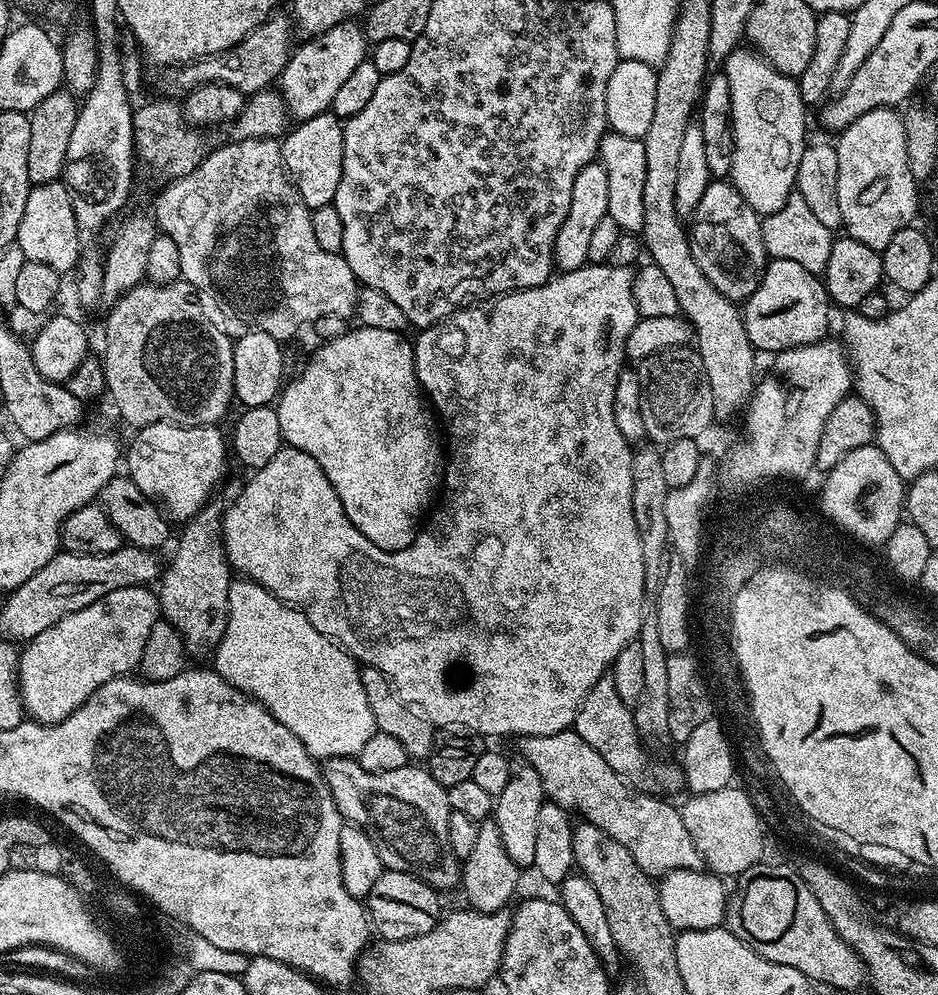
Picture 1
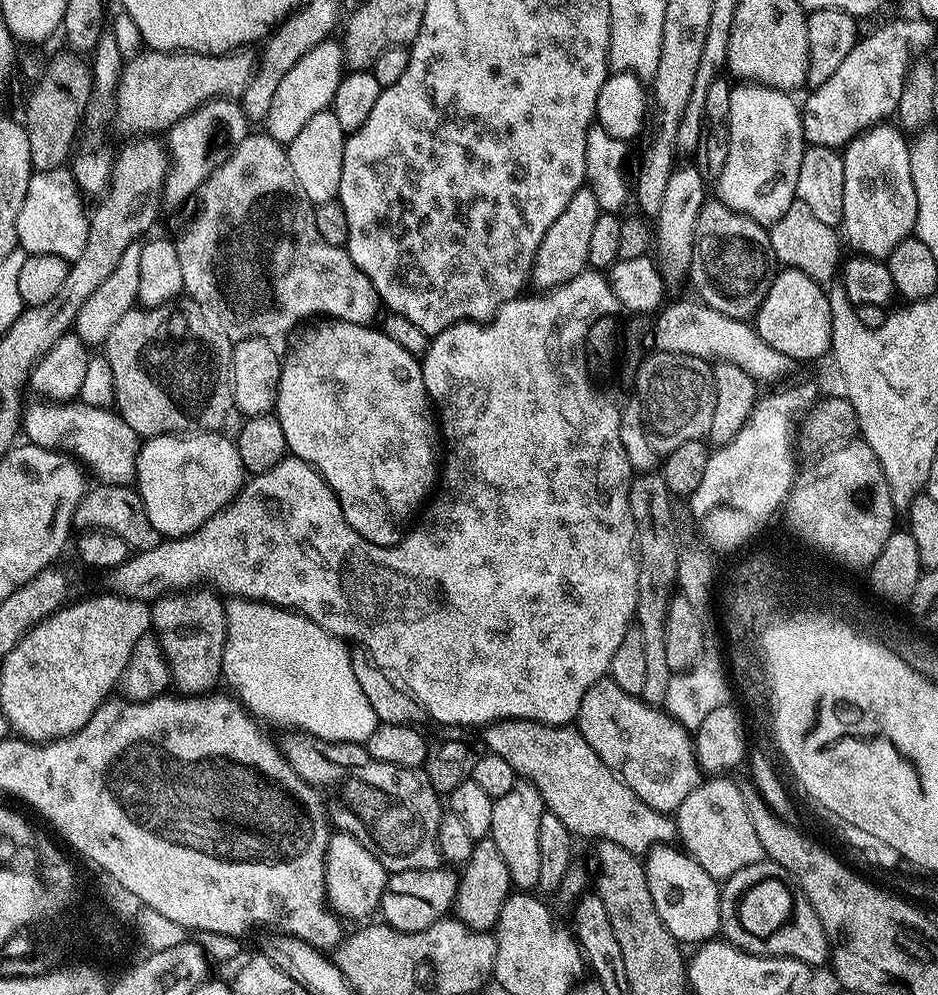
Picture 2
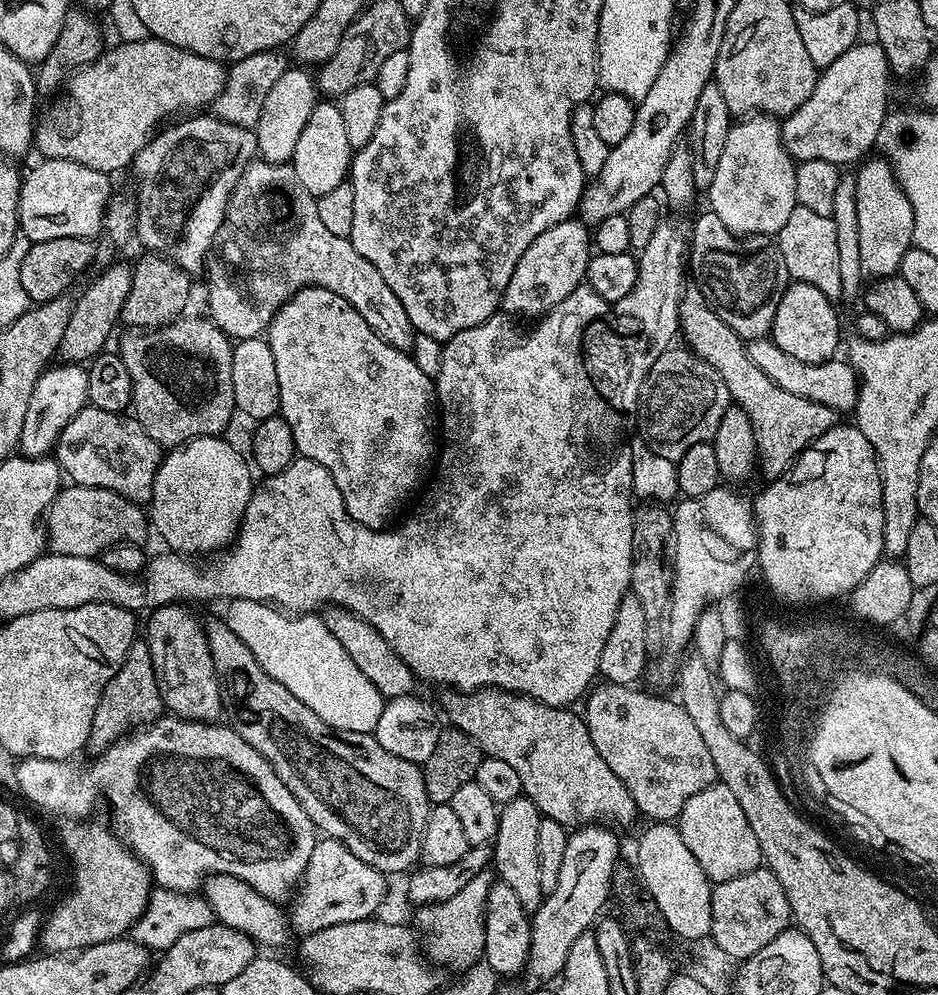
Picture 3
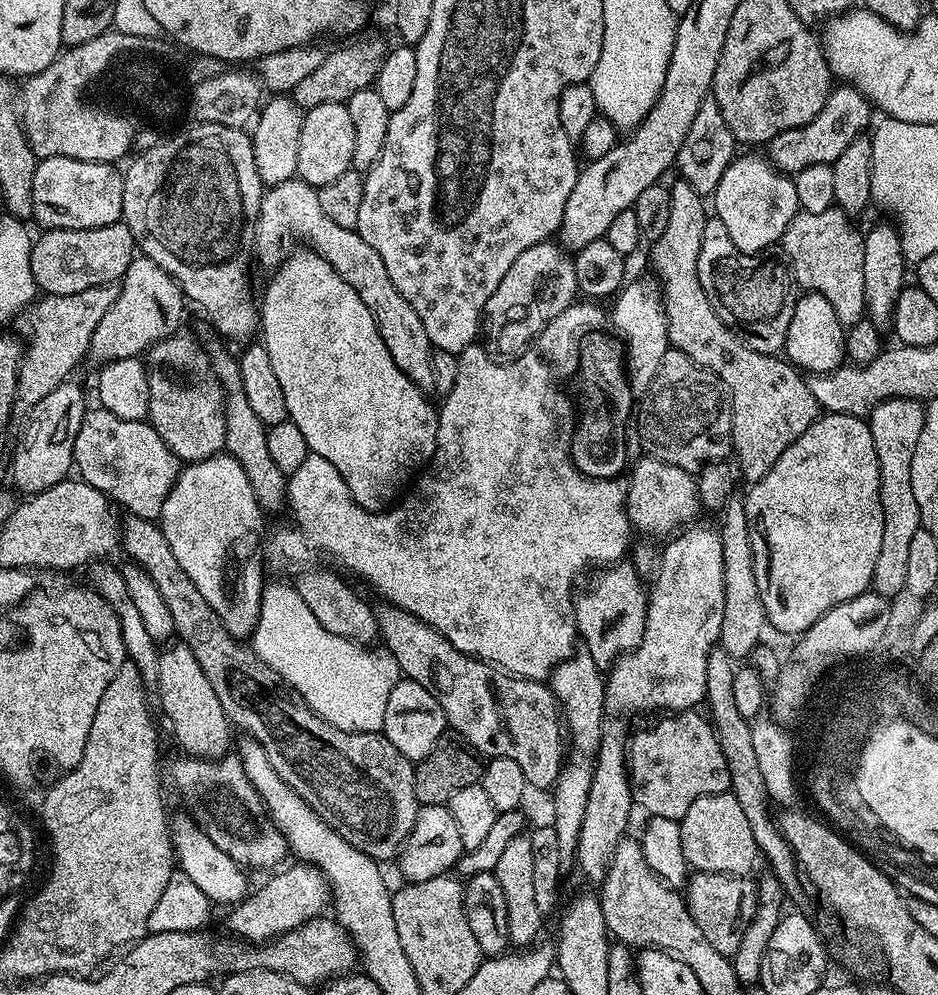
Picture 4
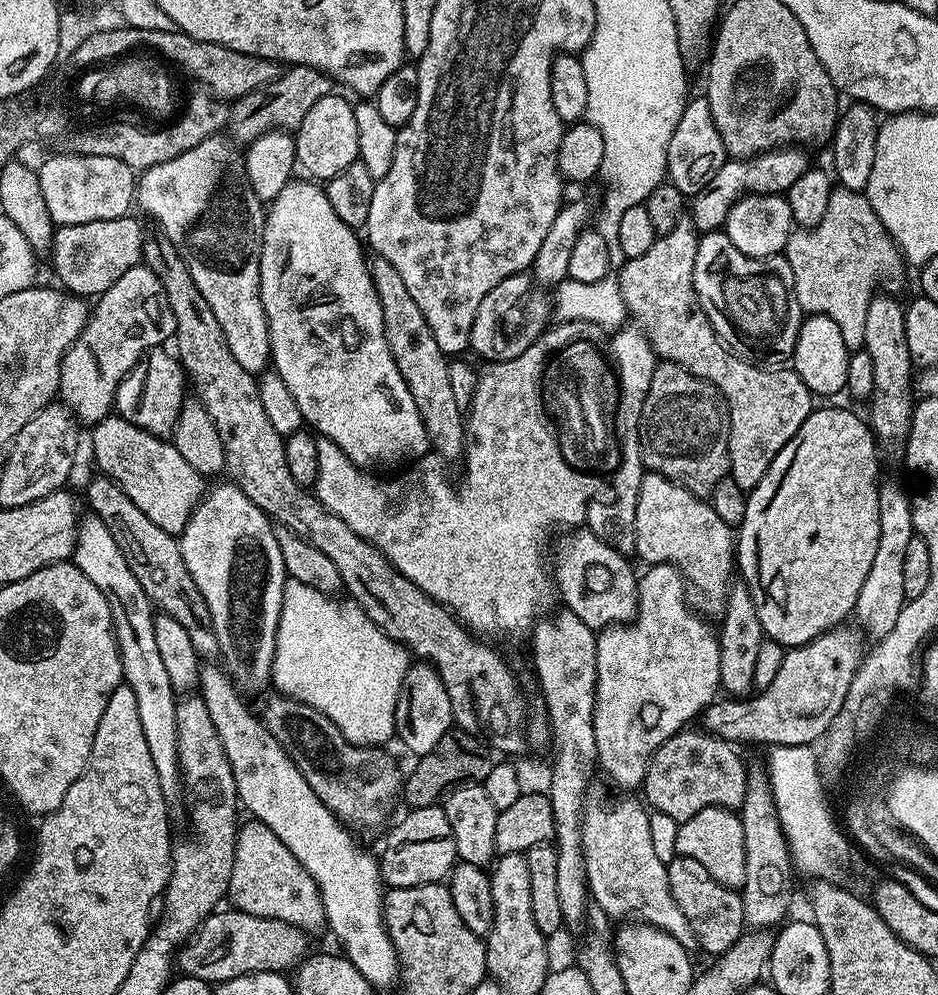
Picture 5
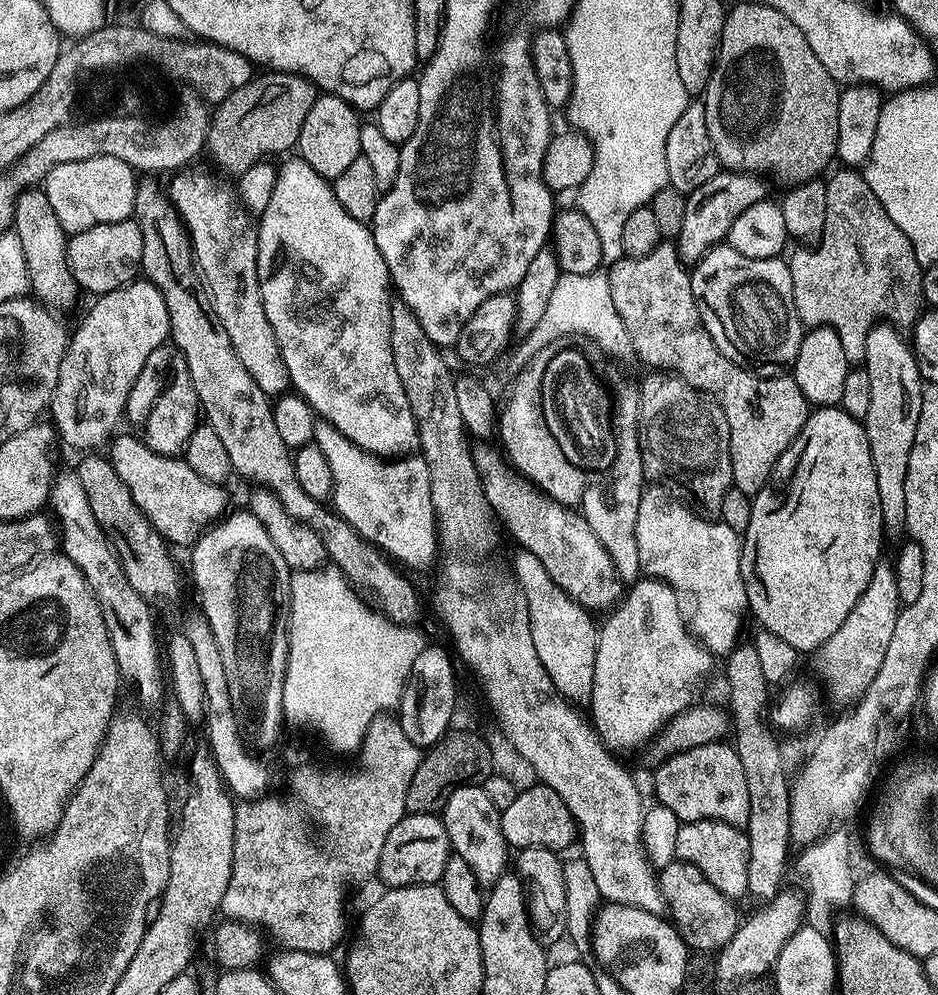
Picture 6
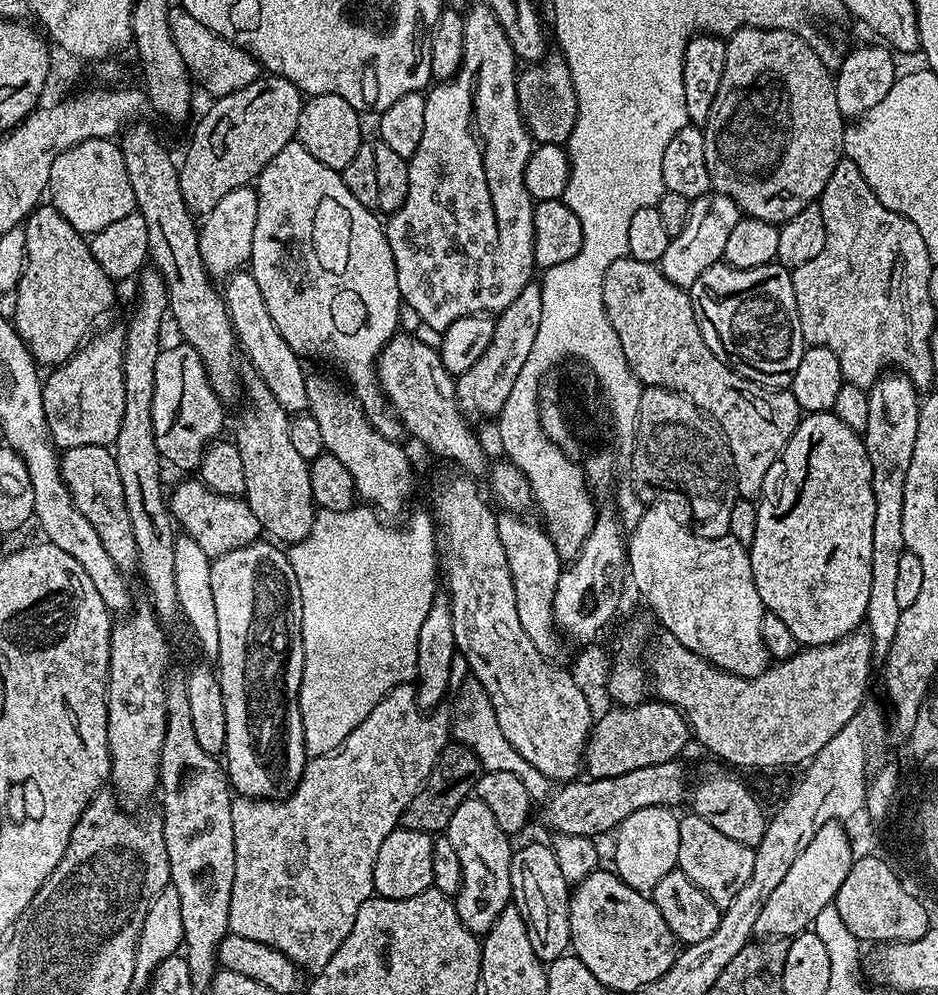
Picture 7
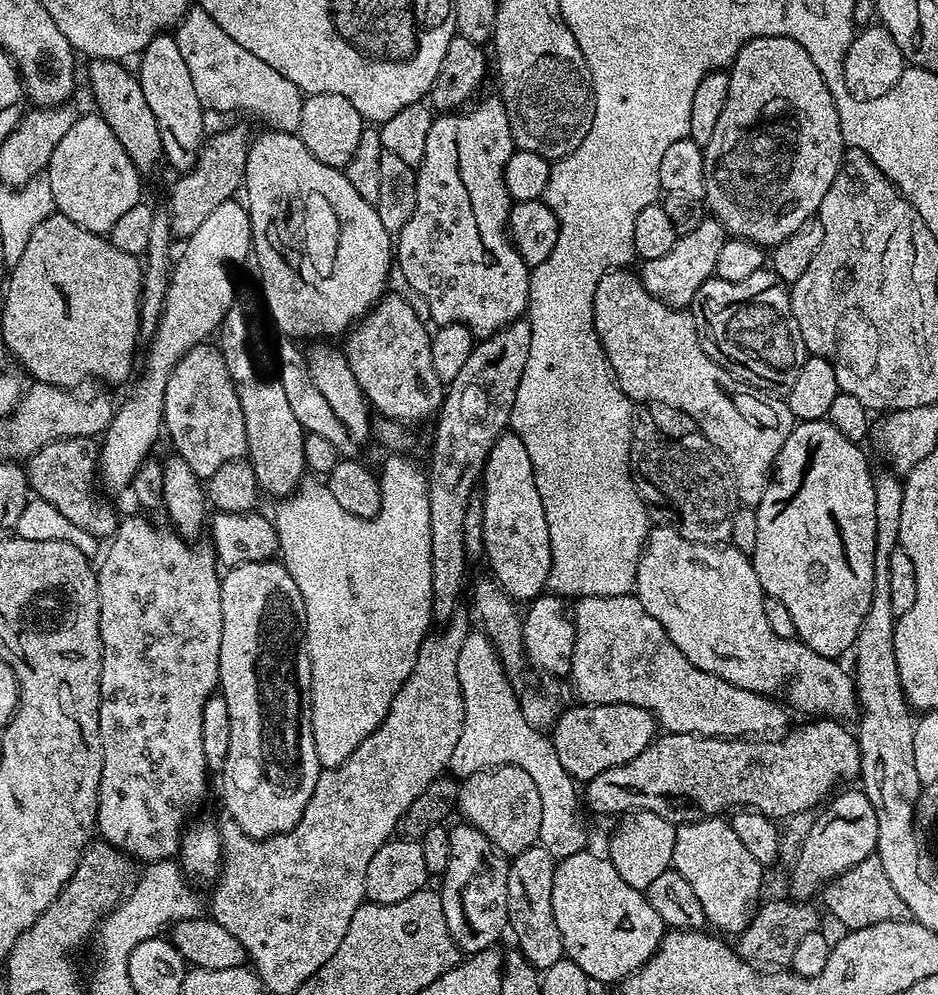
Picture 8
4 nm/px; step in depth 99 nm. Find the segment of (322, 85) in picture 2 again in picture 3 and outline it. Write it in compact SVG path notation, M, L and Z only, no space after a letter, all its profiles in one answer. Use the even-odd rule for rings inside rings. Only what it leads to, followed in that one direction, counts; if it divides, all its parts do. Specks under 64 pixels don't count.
M304 66L285 67L282 78L278 78L270 94L266 94L262 118L258 118L254 129L259 159L271 164L289 163L294 154L294 146L298 146L298 138L302 135L302 126L306 126L306 118L310 118L317 103L318 89L313 73Z

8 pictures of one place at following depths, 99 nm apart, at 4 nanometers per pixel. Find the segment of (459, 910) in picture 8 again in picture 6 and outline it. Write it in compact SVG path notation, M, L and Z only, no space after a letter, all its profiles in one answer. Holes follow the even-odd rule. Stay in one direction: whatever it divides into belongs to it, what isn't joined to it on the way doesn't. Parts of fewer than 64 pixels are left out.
M461 784L446 802L442 819L446 826L446 834L451 851L470 862L470 870L474 870L474 878L478 878L481 886L491 886L498 878L505 875L510 864L510 849L504 841L500 825L501 809L490 802L490 794L478 784Z

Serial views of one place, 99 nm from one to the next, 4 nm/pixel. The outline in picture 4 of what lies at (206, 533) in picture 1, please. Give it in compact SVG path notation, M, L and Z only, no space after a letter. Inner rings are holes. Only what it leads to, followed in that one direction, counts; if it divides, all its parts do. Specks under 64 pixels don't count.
M172 643L161 651L158 658L158 678L154 681L154 688L160 695L160 708L172 727L173 738L188 751L185 753L189 757L219 758L231 749L228 747L232 744L233 725L226 710L222 710L222 702L218 702L218 694L214 694L214 686L210 686L202 666L198 666L198 658L190 654L186 645Z

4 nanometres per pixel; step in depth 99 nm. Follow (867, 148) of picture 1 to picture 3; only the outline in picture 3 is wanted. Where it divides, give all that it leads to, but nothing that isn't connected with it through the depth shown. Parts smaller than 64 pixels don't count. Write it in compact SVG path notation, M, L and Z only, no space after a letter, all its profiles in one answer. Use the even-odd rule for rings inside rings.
M883 158L872 159L865 159L854 172L858 202L856 258L863 275L865 272L868 278L881 280L884 276L899 273L902 254L913 247L914 210L910 206L910 198L906 198L902 186L892 173L892 165Z

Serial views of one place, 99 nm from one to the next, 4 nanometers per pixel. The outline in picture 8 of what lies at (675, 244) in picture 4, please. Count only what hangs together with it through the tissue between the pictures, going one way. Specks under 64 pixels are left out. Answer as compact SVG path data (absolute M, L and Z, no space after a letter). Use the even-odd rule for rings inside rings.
M613 268L612 271L602 274L602 278L596 287L596 293L592 299L592 329L596 331L600 344L604 347L604 356L608 359L608 364L612 368L612 375L616 385L627 394L628 399L640 406L649 404L669 404L678 410L685 412L689 418L696 423L707 440L710 441L728 460L728 465L732 468L732 475L736 477L736 498L737 501L745 508L756 508L762 502L762 494L766 494L770 477L774 472L774 465L778 454L782 450L782 446L786 442L786 438L790 438L794 427L794 417L787 403L783 399L776 398L773 404L768 404L764 408L764 412L760 412L755 416L752 412L743 412L726 393L720 388L737 387L738 381L732 377L726 370L722 370L722 366L718 366L709 356L702 350L702 342L696 333L696 323L692 317L691 311L683 308L672 308L669 304L664 304L658 298L654 298L647 290L639 275L635 271L625 270L624 268Z

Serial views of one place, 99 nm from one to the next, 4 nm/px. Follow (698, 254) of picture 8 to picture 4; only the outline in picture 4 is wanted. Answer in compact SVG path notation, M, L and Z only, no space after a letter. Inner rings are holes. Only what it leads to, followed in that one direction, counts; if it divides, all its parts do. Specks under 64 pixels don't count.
M854 86L837 87L829 94L826 106L822 106L820 113L810 122L806 122L806 126L782 130L782 134L768 141L767 159L785 174L801 172L806 170L806 166L831 165L838 158L838 154L842 154L842 150L846 150L846 146L850 146L850 142L854 142L854 138L861 136L869 127L868 119L872 112L874 113L873 105Z

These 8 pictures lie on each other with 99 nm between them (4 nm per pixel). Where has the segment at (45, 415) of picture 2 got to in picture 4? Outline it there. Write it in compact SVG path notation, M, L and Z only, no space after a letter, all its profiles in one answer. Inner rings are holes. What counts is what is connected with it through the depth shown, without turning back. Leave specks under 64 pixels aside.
M99 406L93 408L93 412L92 409L85 411L82 426L78 426L78 438L74 438L72 463L79 479L94 486L94 490L121 509L124 507L125 513L159 521L162 506L180 474L181 461L176 459L170 446L158 438L151 423L118 418L118 414L110 414L110 410Z

